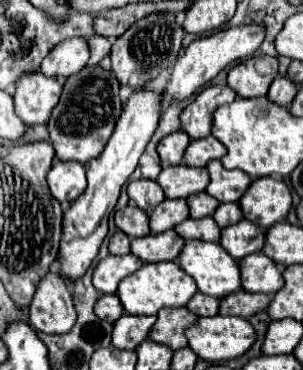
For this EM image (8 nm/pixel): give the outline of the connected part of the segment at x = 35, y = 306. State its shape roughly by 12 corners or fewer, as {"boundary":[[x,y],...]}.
{"boundary":[[49,272],[29,306],[29,320],[45,334],[75,326],[69,286]]}

